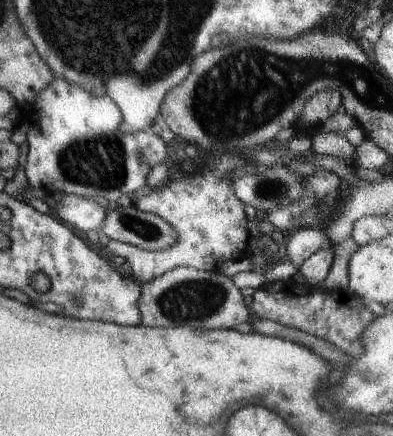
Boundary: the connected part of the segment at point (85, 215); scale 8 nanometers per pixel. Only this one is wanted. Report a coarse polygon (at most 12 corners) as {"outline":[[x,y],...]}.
{"outline":[[64,194],[54,209],[84,233],[100,232],[108,211],[95,200]]}

